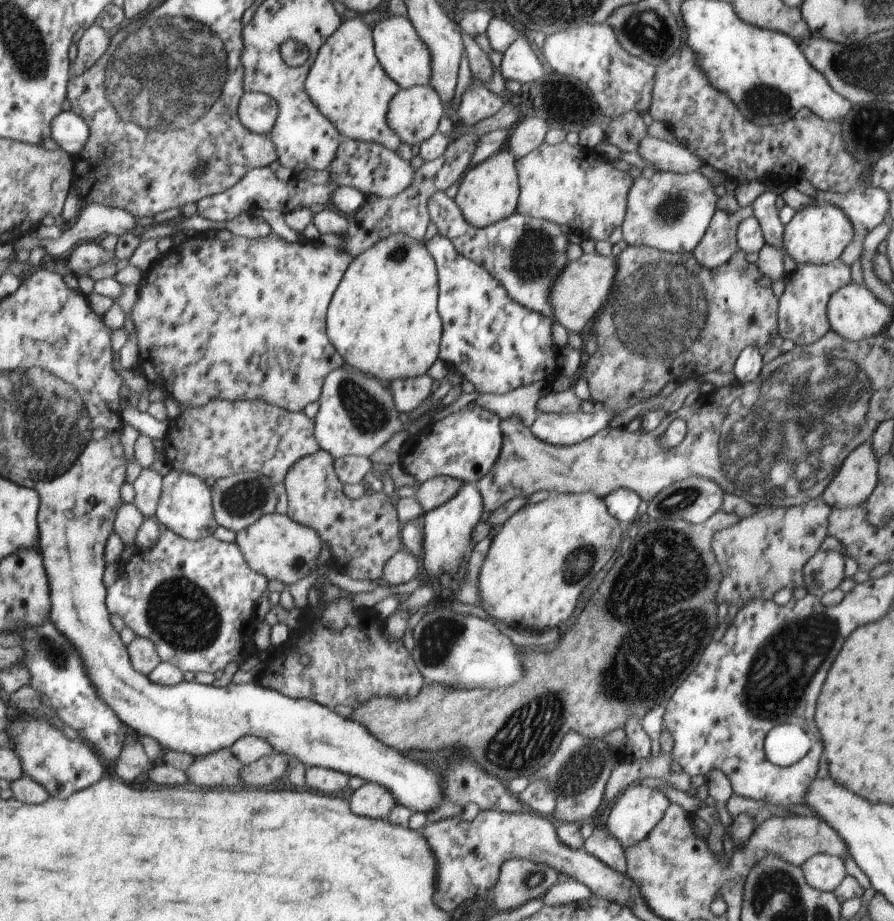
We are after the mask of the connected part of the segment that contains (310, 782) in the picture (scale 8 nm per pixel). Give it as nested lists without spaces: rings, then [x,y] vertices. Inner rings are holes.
[[[307,767],[305,770],[304,788],[320,792],[320,794],[338,795],[348,786],[350,777],[324,767]]]

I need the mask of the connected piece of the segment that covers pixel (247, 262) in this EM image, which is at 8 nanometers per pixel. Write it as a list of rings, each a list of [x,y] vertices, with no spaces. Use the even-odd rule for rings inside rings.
[[[272,231],[264,238],[249,239],[248,237],[233,236],[228,241],[221,241],[215,236],[199,234],[187,238],[180,244],[170,248],[163,257],[150,264],[146,278],[142,279],[138,300],[130,312],[138,334],[138,359],[136,364],[143,376],[153,385],[163,389],[175,398],[182,408],[204,406],[210,400],[222,398],[224,400],[264,400],[268,404],[278,406],[290,412],[304,410],[305,406],[317,402],[322,392],[324,379],[330,372],[346,366],[345,360],[336,352],[326,332],[327,310],[330,306],[334,291],[342,280],[344,273],[353,256],[338,247],[318,241],[312,246],[310,241],[287,242],[283,237]]]

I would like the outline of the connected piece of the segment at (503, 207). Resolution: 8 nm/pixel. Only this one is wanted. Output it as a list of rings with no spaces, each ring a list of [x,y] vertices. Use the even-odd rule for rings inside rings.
[[[509,149],[490,155],[481,163],[468,168],[460,180],[455,198],[464,218],[476,228],[484,228],[517,212],[519,178],[515,156]]]

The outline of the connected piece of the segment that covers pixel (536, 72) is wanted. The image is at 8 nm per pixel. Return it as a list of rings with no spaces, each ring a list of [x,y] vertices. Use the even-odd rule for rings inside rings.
[[[523,34],[503,53],[500,72],[506,80],[518,80],[521,84],[538,80],[542,76],[544,68],[540,58]]]

